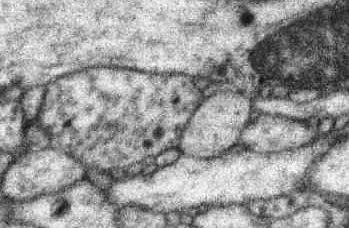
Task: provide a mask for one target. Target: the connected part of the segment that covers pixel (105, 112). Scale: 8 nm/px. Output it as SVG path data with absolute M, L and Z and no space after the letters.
M94 67L93 69L87 69L87 71L83 69L83 71L79 71L79 73L63 75L59 77L59 79L51 81L51 83L47 85L45 101L43 101L41 111L39 111L39 115L37 115L37 123L39 123L41 129L49 136L49 147L57 149L57 151L67 152L67 155L74 155L75 159L79 159L81 163L85 163L86 169L101 169L101 171L109 174L109 171L112 169L120 168L126 170L130 165L141 163L143 159L147 159L147 157L151 155L157 157L157 155L161 155L163 151L167 151L167 149L171 149L171 147L179 149L179 144L182 142L182 135L186 130L187 124L190 122L195 111L198 110L198 107L201 106L206 99L203 93L204 91L195 85L195 79L190 75L154 74L127 68Z

